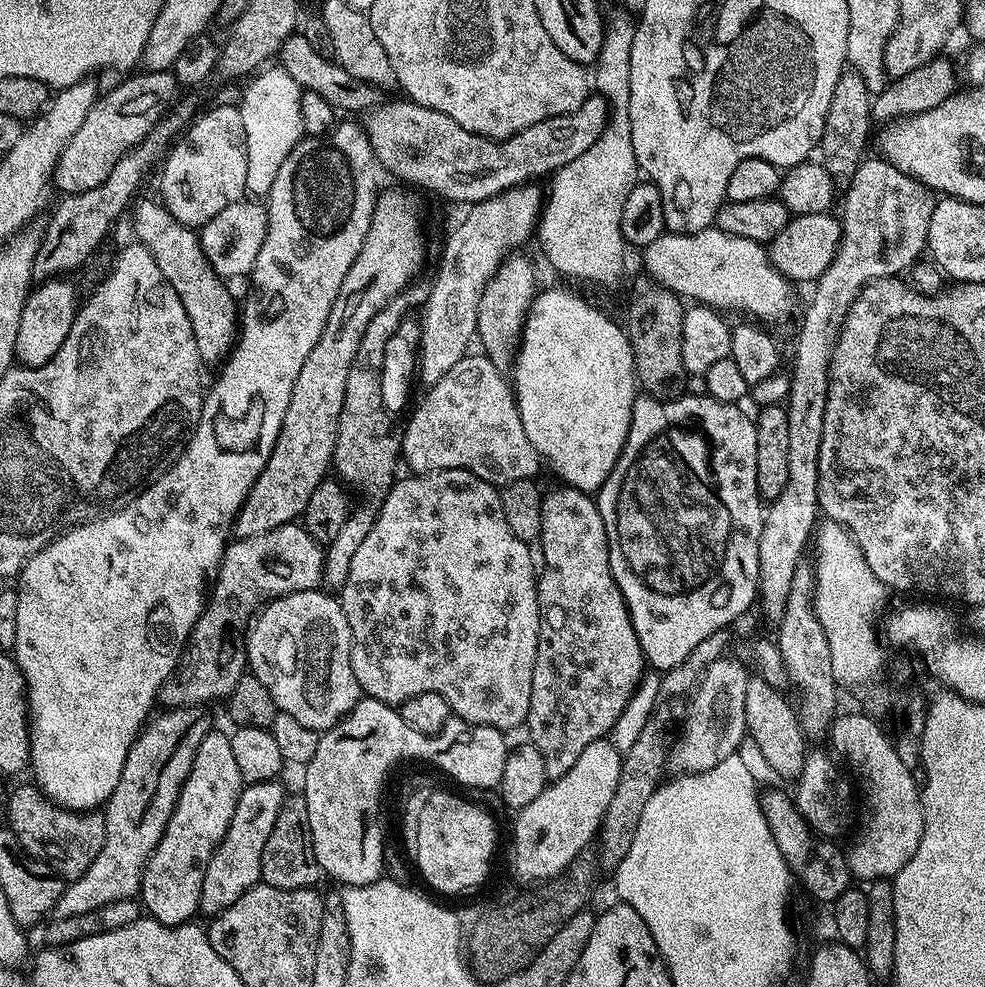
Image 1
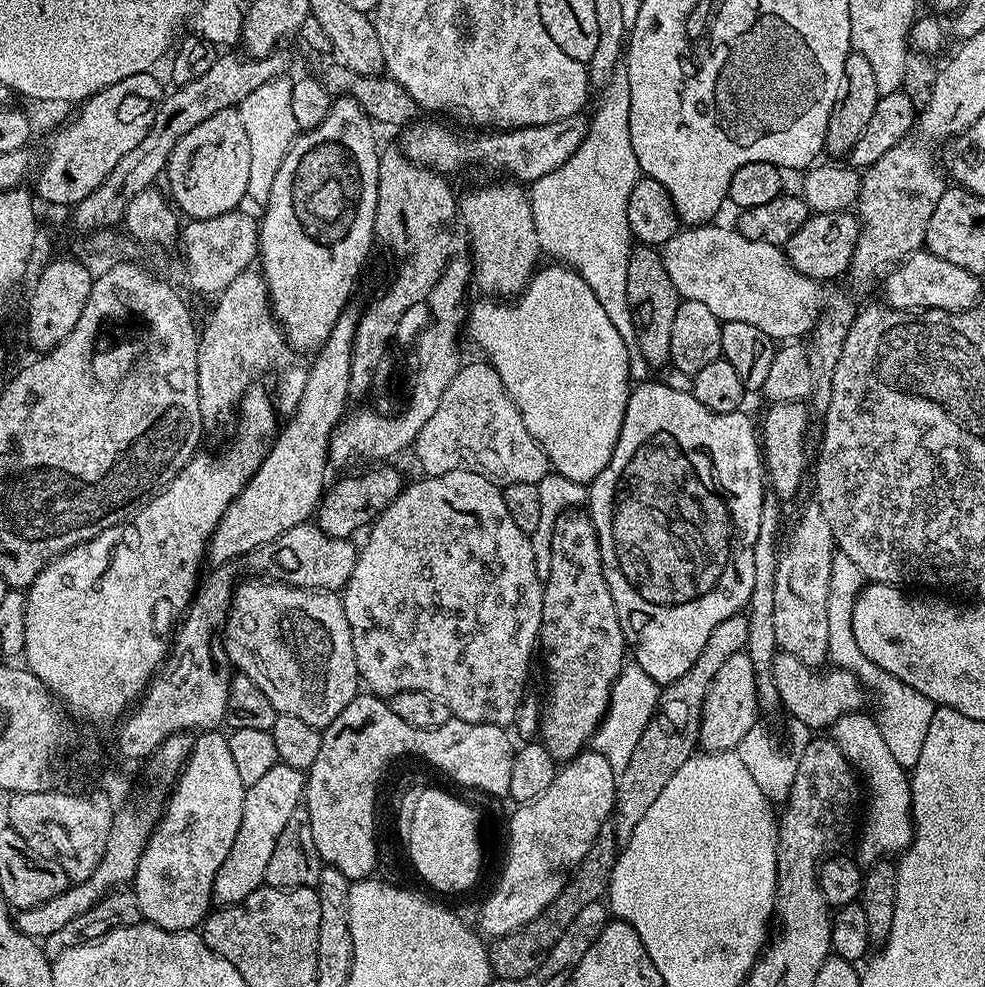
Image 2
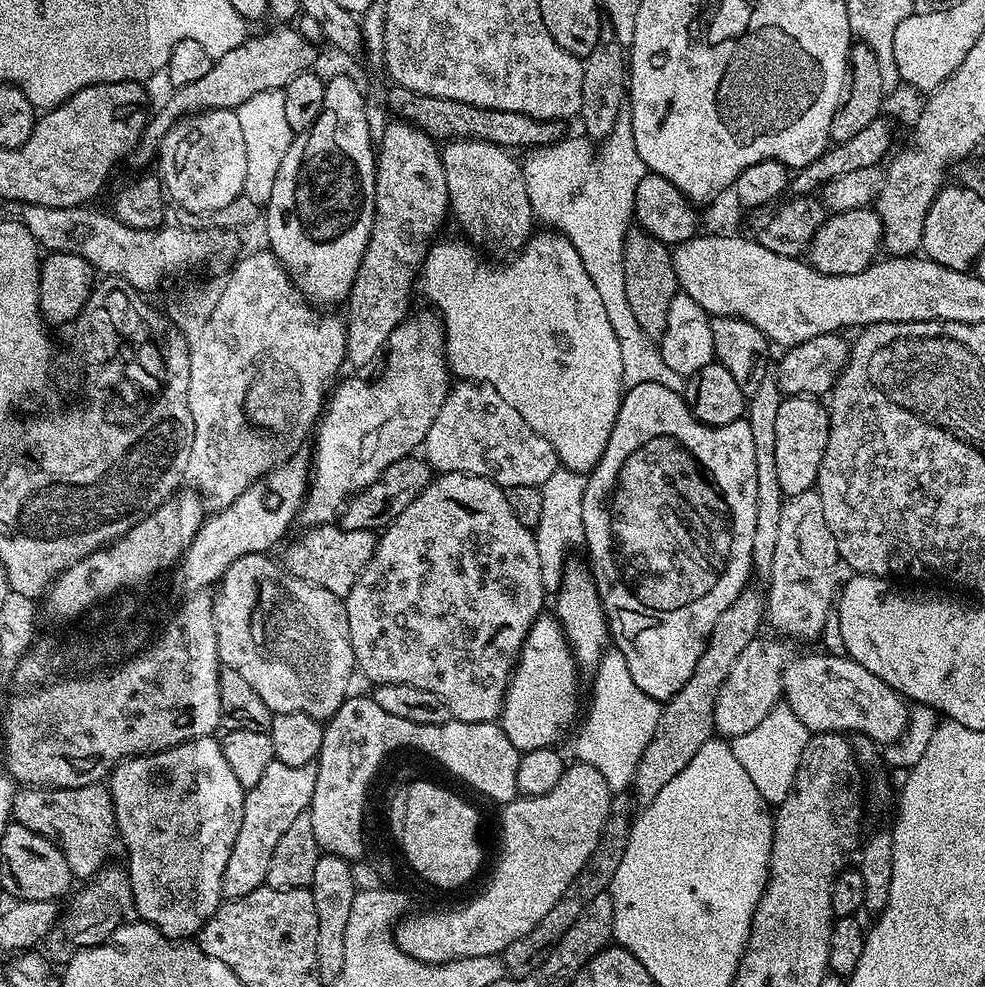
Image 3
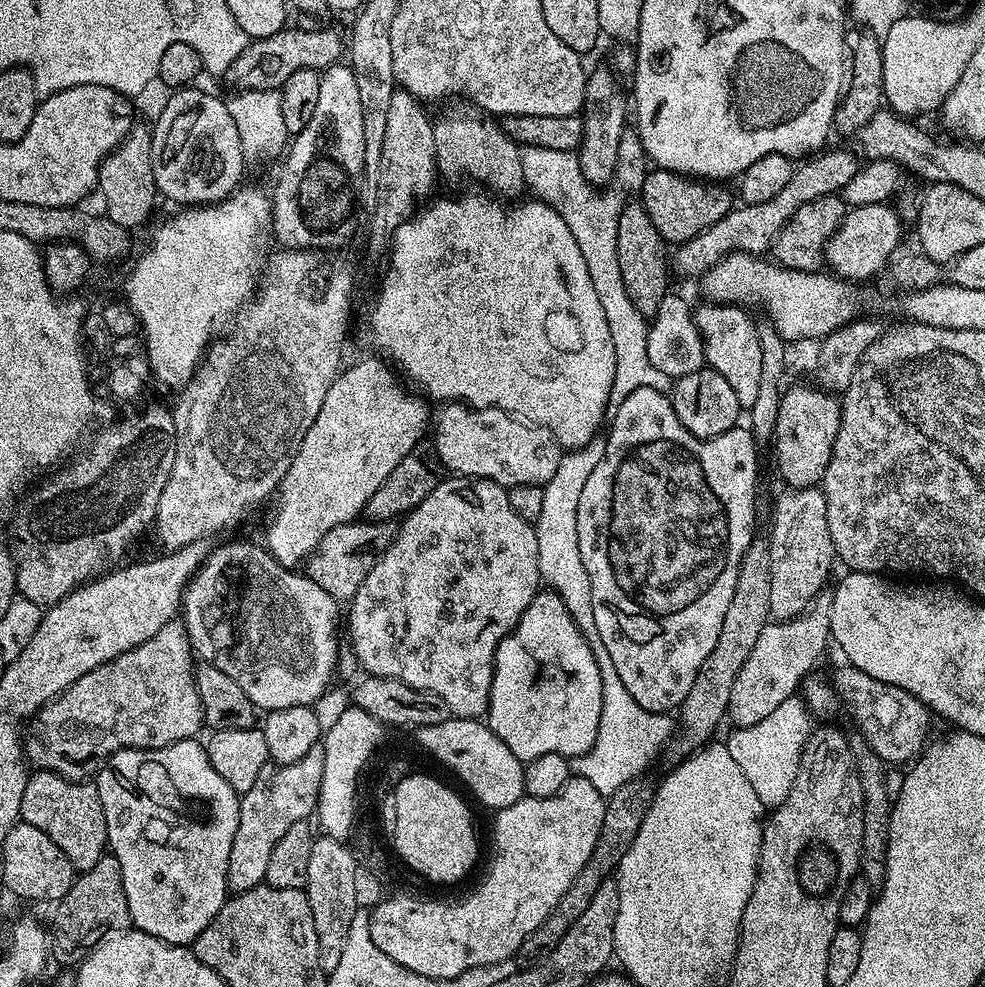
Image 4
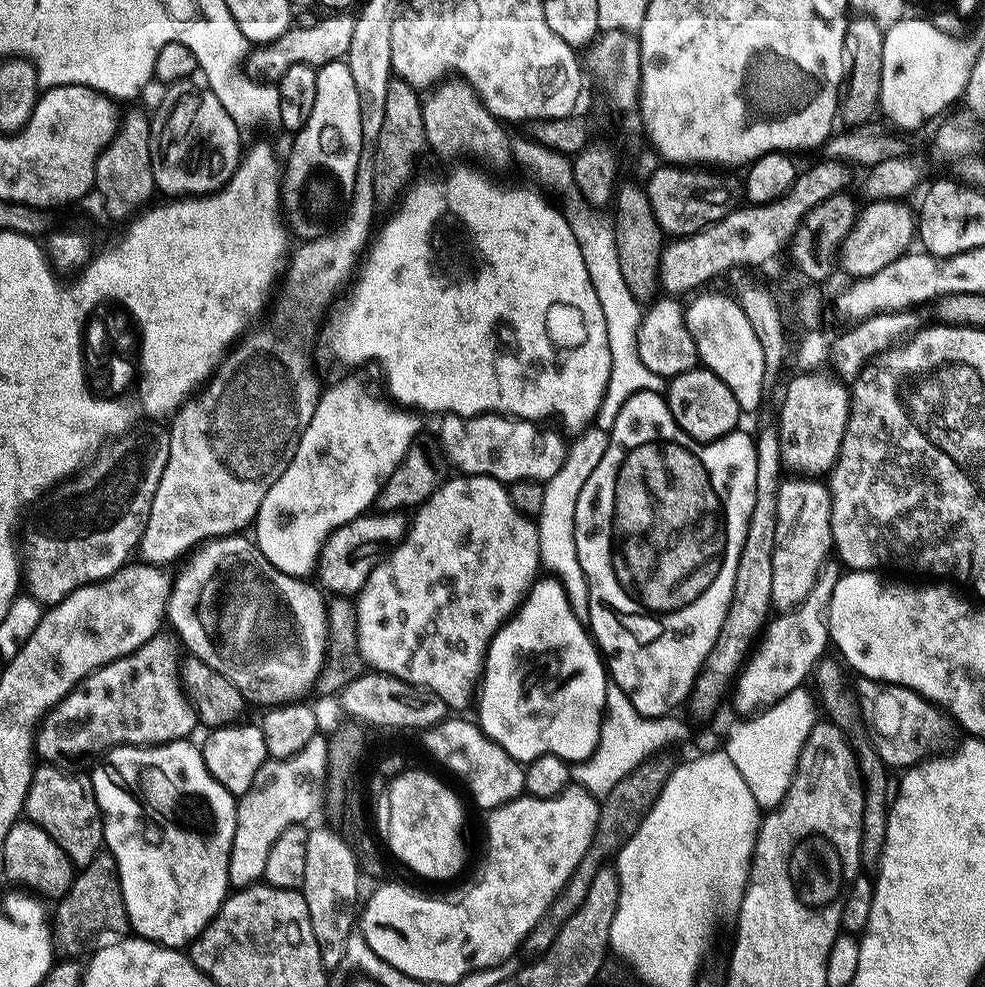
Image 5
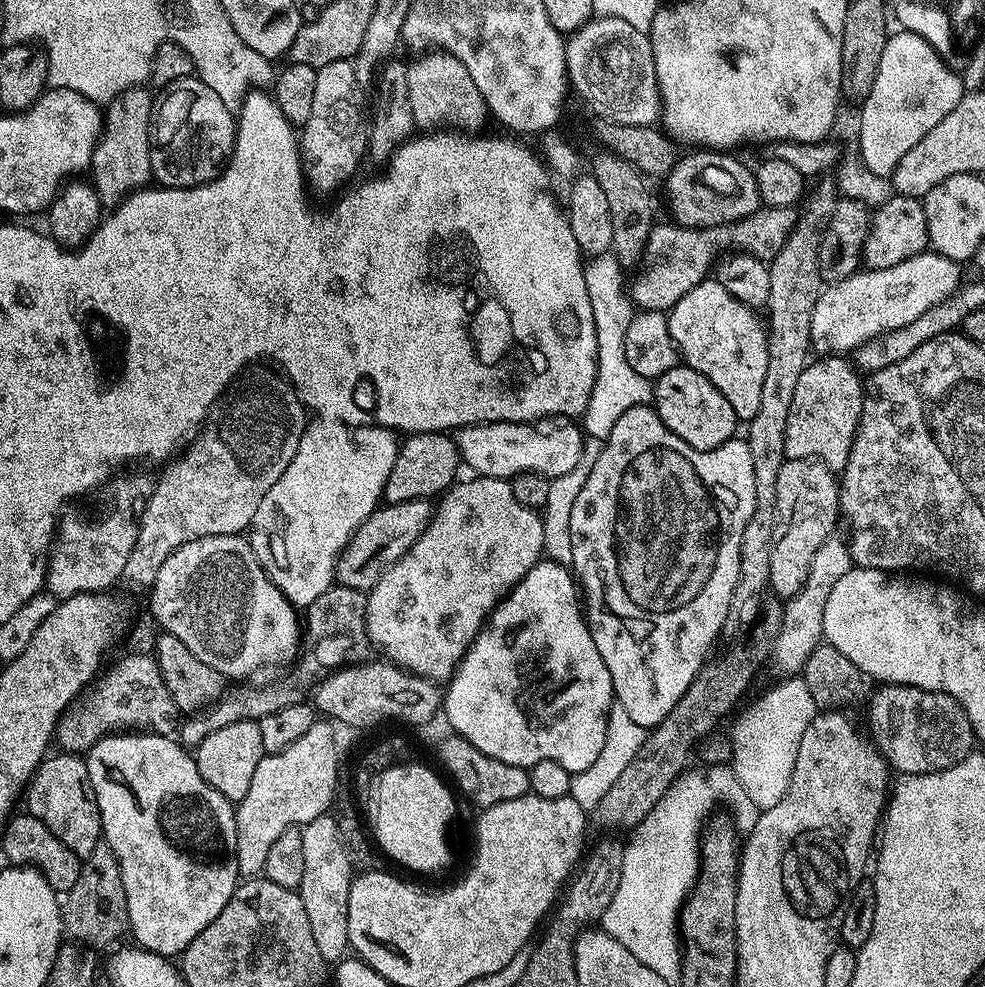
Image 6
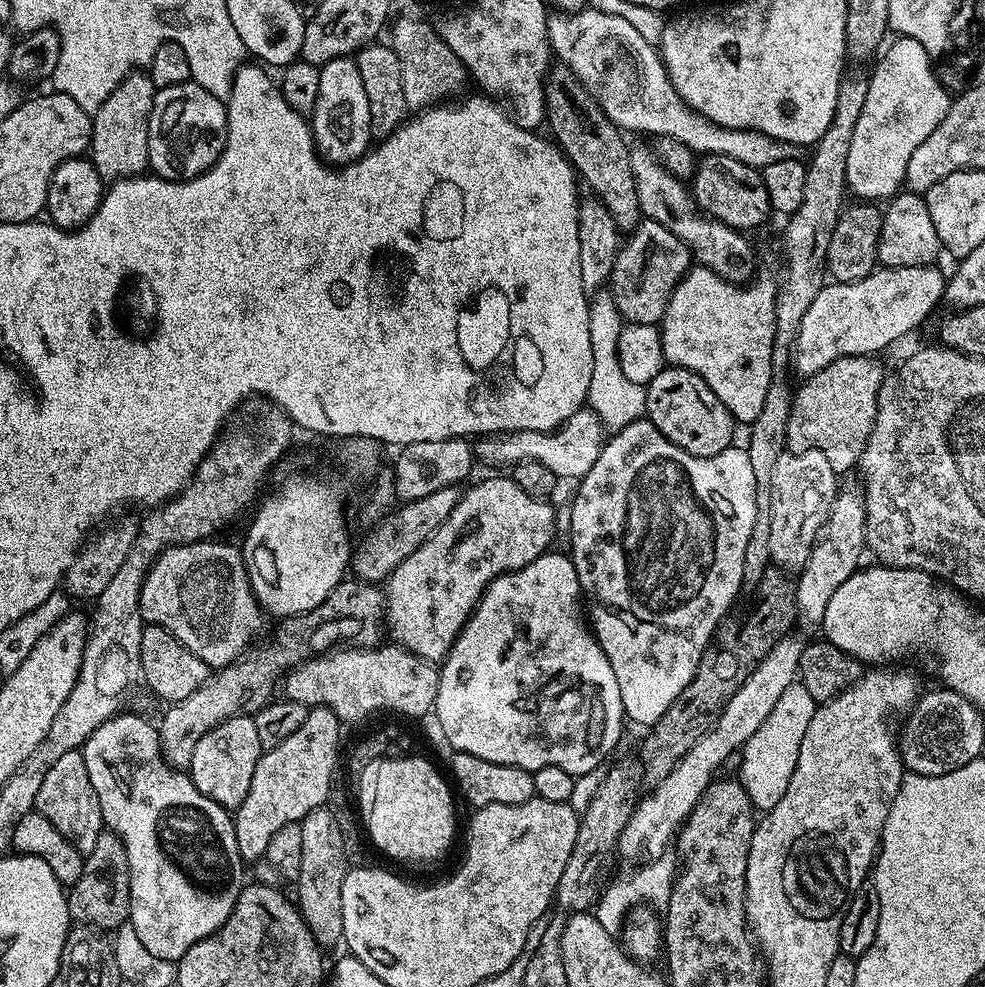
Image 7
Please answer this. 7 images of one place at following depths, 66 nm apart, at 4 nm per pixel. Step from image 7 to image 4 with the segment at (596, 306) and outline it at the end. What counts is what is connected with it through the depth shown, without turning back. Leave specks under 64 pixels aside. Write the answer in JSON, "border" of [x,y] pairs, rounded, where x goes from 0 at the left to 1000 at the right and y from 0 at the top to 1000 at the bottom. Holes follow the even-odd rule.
{"border":[[[550,148],[528,150],[530,176],[535,194],[549,207],[557,207],[579,229],[591,261],[595,261],[595,274],[599,274],[599,286],[607,298],[607,307],[615,317],[615,330],[619,330],[619,342],[623,347],[623,387],[621,398],[617,400],[617,412],[624,415],[636,407],[644,395],[659,393],[678,399],[682,396],[683,382],[672,379],[664,367],[660,367],[656,355],[658,328],[656,321],[644,310],[631,290],[631,273],[627,270],[627,221],[636,205],[627,191],[622,188],[606,193],[597,185],[589,171],[589,159],[585,154],[571,152],[550,152]]]}

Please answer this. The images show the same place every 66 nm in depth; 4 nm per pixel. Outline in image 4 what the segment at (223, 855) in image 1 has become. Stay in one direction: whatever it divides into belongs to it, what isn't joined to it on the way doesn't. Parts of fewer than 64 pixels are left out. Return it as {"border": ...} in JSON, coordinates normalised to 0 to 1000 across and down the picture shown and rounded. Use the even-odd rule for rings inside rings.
{"border":[[[321,757],[297,774],[278,774],[273,772],[262,784],[258,796],[244,806],[242,841],[234,857],[234,877],[231,878],[231,898],[237,905],[249,904],[268,895],[270,881],[274,878],[274,865],[286,850],[286,845],[298,837],[298,833],[313,831],[320,824],[323,800],[327,796],[328,757]]]}

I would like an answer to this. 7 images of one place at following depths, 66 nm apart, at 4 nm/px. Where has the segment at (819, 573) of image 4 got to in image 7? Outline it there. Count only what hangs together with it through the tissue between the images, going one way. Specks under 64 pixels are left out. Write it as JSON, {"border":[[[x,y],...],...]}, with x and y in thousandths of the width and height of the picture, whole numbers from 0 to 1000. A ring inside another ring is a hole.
{"border":[[[797,456],[790,468],[786,468],[786,477],[782,479],[782,561],[783,570],[789,576],[808,582],[818,573],[818,565],[822,565],[822,557],[843,521],[843,513],[849,504],[849,486],[851,480],[843,472],[839,460],[835,460],[835,456]]]}

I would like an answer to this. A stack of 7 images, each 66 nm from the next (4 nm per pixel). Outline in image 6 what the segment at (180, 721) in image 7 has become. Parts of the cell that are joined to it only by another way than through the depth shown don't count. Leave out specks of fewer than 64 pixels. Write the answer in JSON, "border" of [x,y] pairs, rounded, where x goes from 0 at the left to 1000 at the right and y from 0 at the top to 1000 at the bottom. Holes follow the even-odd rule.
{"border":[[[341,590],[337,595],[333,596],[326,605],[320,606],[319,610],[311,616],[307,624],[307,656],[303,662],[303,670],[305,669],[305,690],[299,693],[292,685],[284,685],[277,693],[260,693],[256,691],[240,691],[227,700],[220,709],[205,717],[201,721],[196,721],[190,726],[191,729],[182,735],[181,745],[182,753],[188,758],[195,760],[199,755],[204,754],[218,738],[224,738],[230,734],[237,734],[243,729],[258,729],[263,732],[266,727],[270,727],[270,723],[278,723],[278,719],[286,719],[295,713],[310,712],[309,705],[318,700],[321,694],[329,688],[330,685],[341,680],[342,677],[351,677],[355,673],[369,673],[375,668],[376,649],[374,639],[372,638],[372,614],[374,606],[371,601],[365,600],[362,596],[356,596],[350,592]]]}

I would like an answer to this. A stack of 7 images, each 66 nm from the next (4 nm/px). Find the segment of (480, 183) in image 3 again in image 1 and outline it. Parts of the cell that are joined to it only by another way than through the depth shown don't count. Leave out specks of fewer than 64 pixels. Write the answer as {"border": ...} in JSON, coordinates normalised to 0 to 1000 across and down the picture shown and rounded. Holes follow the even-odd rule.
{"border":[[[518,257],[506,270],[506,274],[497,282],[493,290],[487,309],[485,310],[485,326],[483,327],[483,340],[491,348],[490,360],[502,367],[510,375],[521,372],[532,335],[532,326],[536,317],[540,315],[540,305],[546,299],[544,292],[544,272],[536,259]]]}

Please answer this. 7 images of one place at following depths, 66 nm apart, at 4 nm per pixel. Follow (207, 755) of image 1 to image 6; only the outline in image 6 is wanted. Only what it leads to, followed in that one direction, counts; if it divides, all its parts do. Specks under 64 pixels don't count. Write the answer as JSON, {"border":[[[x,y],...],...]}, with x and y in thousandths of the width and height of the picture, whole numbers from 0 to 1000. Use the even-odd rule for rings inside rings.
{"border":[[[145,740],[116,742],[95,752],[95,756],[87,763],[87,769],[91,780],[91,792],[95,796],[95,804],[102,822],[104,851],[112,857],[112,861],[116,861],[124,881],[124,898],[128,898],[132,948],[135,948],[138,951],[135,953],[148,965],[172,971],[182,970],[183,966],[189,963],[189,958],[193,958],[193,954],[197,954],[197,950],[201,950],[201,946],[205,946],[205,942],[209,942],[209,938],[213,938],[213,934],[217,934],[217,930],[225,926],[225,918],[234,914],[234,910],[240,904],[241,895],[245,891],[240,868],[240,820],[237,812],[221,804],[221,800],[217,800],[217,796],[213,796],[213,792],[205,788],[199,775],[198,765],[171,744],[155,744]]]}

